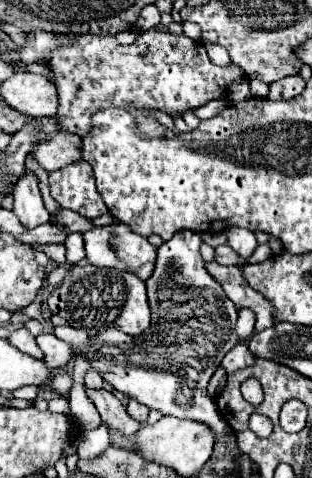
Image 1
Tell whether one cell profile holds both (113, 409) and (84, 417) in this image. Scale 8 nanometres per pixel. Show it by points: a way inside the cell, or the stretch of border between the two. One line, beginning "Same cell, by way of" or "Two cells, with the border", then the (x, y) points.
Two cells, with the border (85, 388), (87, 396), (93, 401), (93, 404), (95, 404), (97, 410), (99, 411), (99, 414), (101, 415), (102, 423)

